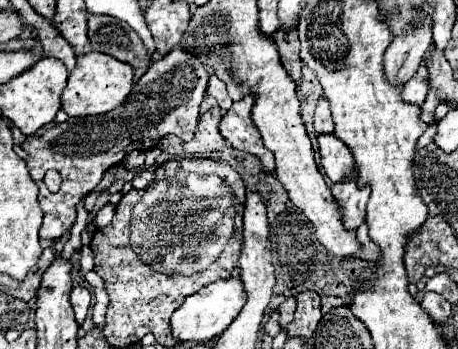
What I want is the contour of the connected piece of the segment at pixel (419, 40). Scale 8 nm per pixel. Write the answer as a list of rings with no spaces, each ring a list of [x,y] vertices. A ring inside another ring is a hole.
[[[425,17],[423,25],[409,35],[395,37],[385,51],[383,69],[385,77],[393,85],[405,85],[413,73],[417,73],[421,59],[427,47],[433,43],[431,39],[431,19]]]

